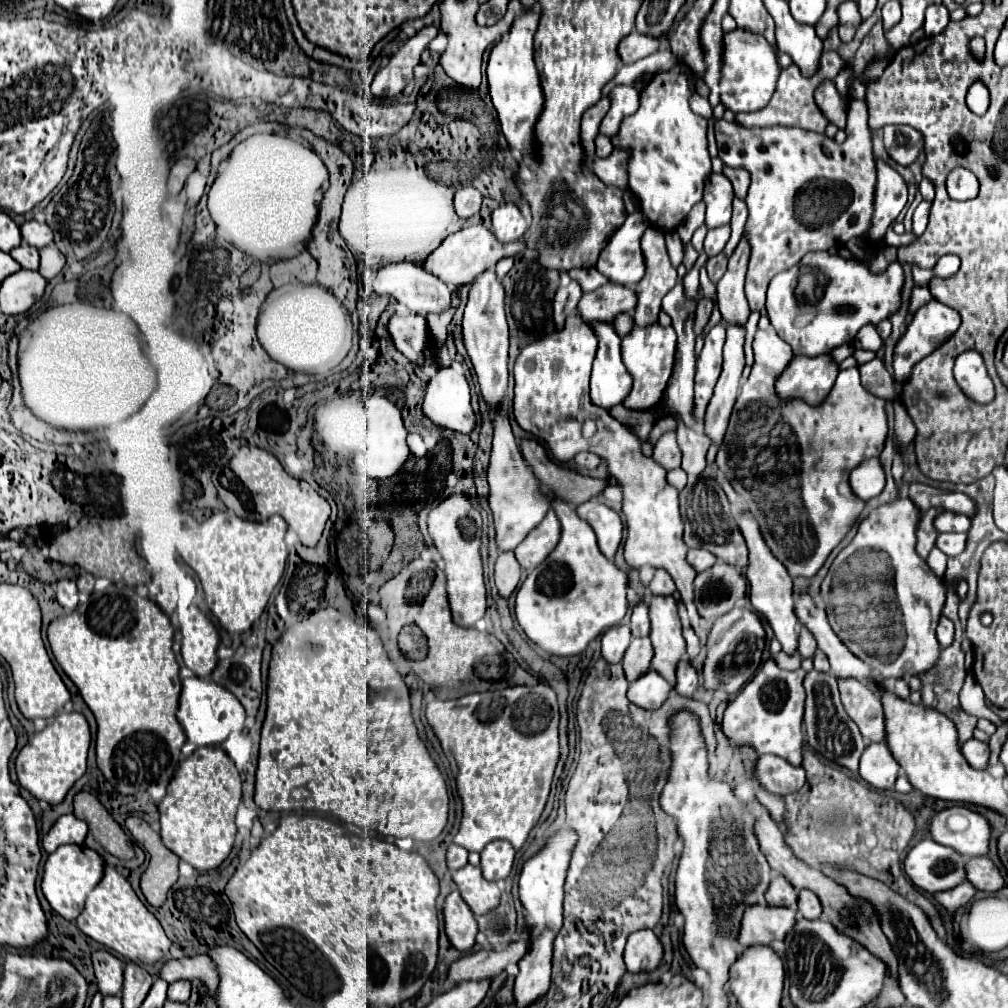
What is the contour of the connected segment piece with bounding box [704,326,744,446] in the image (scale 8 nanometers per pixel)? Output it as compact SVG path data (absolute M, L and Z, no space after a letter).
M726 326L726 344L724 344L724 364L722 374L714 386L712 400L704 416L704 432L714 444L722 444L722 438L728 428L728 420L736 402L740 376L744 368L744 328Z

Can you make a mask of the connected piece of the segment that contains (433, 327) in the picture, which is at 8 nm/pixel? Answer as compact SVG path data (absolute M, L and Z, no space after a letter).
M452 298L452 306L450 312L442 312L442 314L434 314L434 316L426 316L428 326L430 326L430 334L432 334L432 342L434 342L434 352L444 350L444 342L448 336L448 324L452 320L454 310L458 308L458 298Z

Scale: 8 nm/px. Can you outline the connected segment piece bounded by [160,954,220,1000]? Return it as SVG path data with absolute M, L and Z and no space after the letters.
M206 954L180 958L180 960L168 960L160 972L160 978L164 978L168 984L176 980L200 980L206 986L210 998L216 1000L218 996L218 984L220 984L218 970L214 960Z

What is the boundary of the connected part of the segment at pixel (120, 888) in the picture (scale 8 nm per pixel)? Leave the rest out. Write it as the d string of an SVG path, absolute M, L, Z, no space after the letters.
M106 866L104 878L100 880L98 888L90 892L82 914L76 918L76 924L92 940L142 966L154 966L168 954L172 946L156 916L142 904L142 900L132 890L130 882L112 866Z

